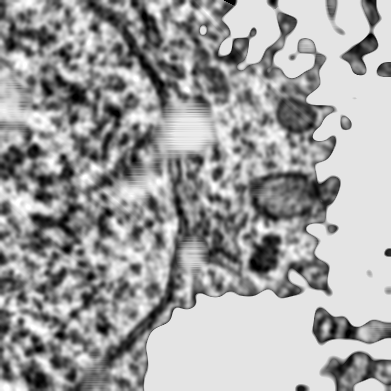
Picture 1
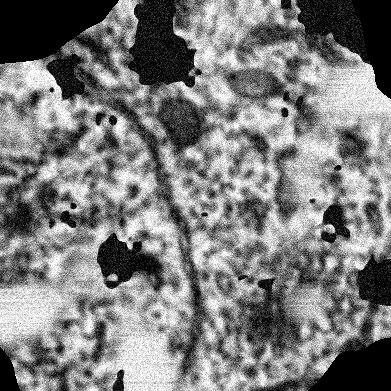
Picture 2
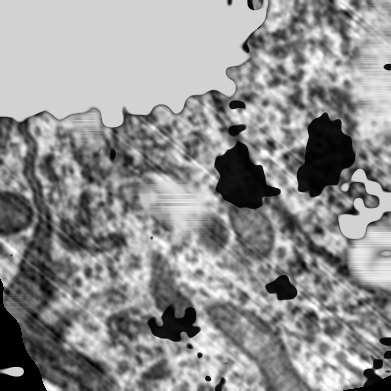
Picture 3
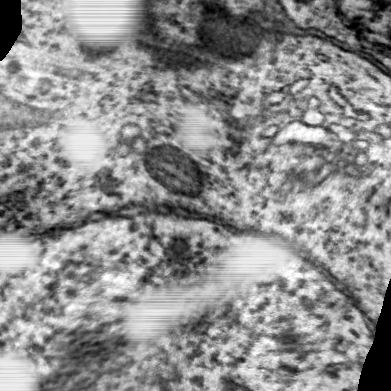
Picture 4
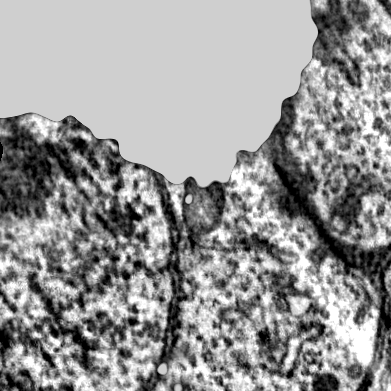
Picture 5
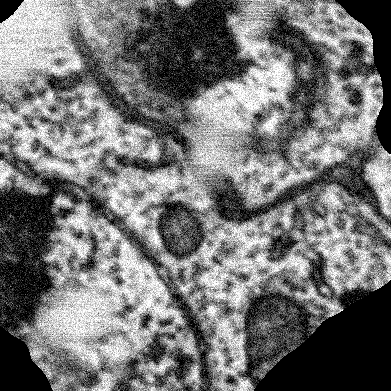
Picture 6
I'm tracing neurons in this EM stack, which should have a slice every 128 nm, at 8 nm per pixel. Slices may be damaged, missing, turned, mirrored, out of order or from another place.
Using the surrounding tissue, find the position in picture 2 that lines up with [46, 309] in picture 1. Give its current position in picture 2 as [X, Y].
[89, 352]

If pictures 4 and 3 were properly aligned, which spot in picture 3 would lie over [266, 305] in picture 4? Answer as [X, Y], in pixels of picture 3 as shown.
[273, 45]

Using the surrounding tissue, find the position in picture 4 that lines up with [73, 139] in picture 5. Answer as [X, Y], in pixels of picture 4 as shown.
[82, 294]

